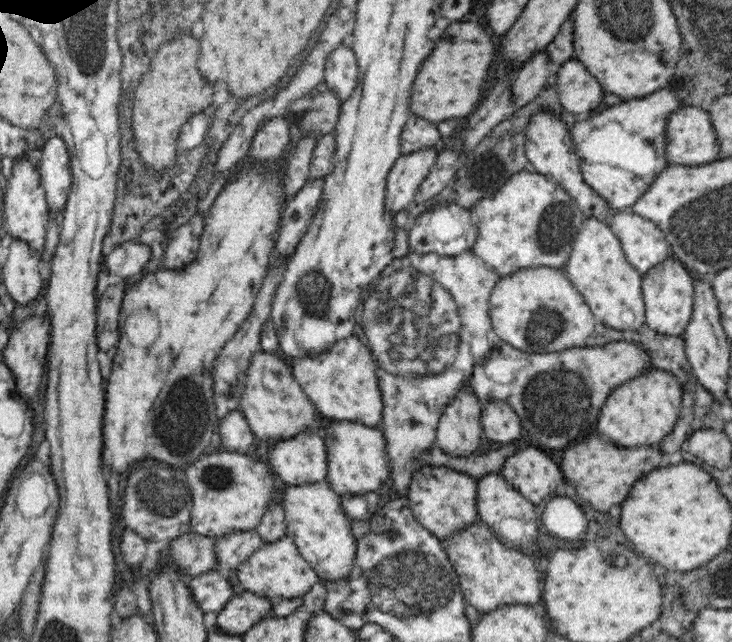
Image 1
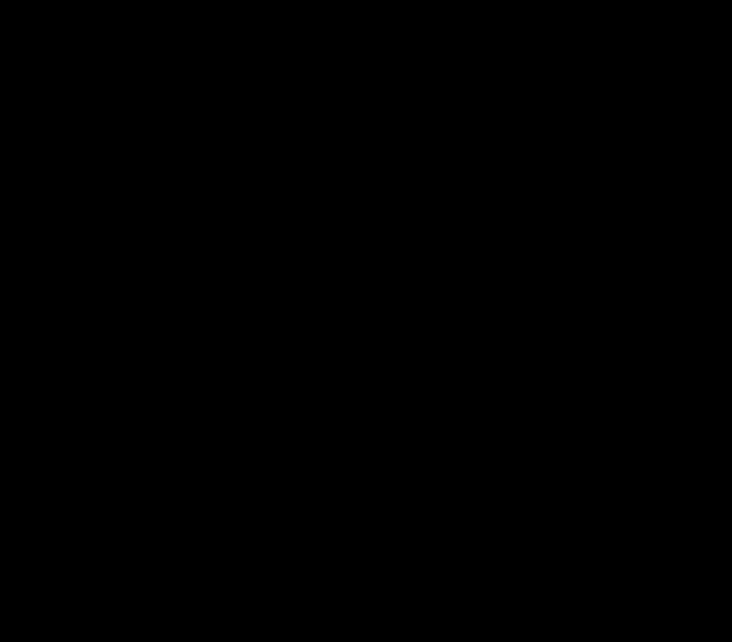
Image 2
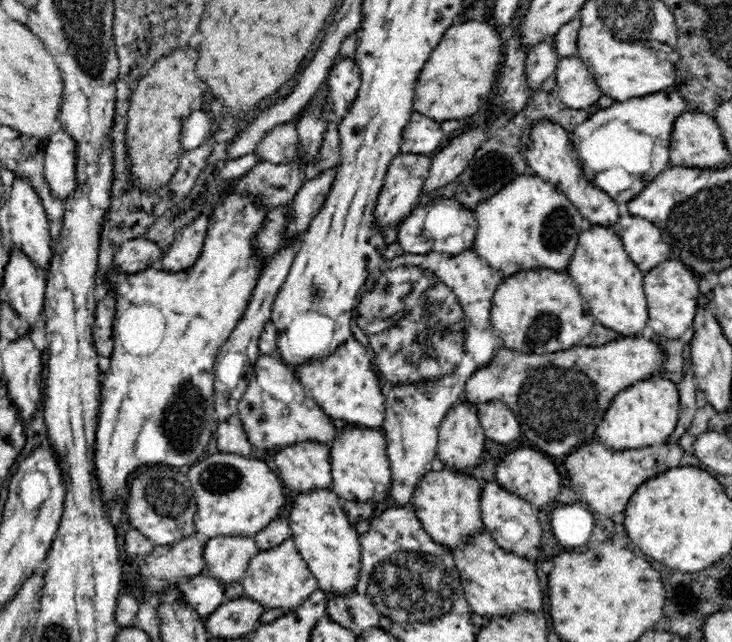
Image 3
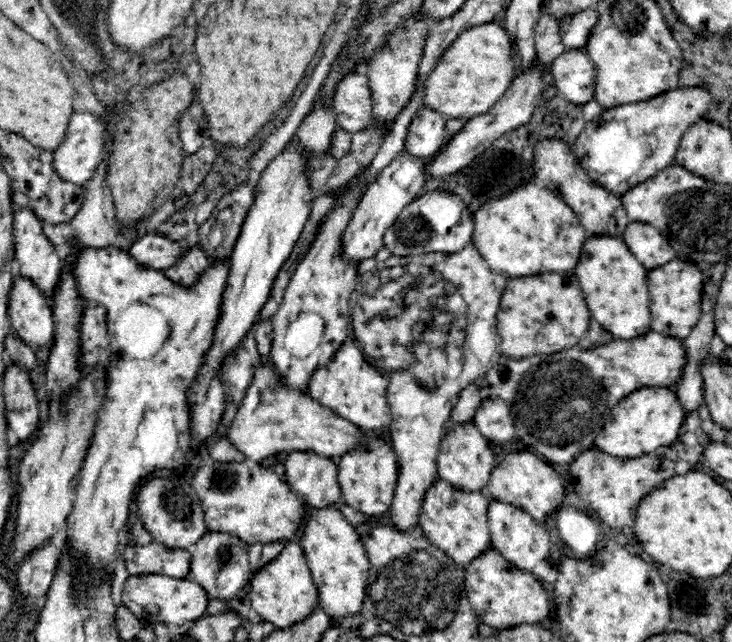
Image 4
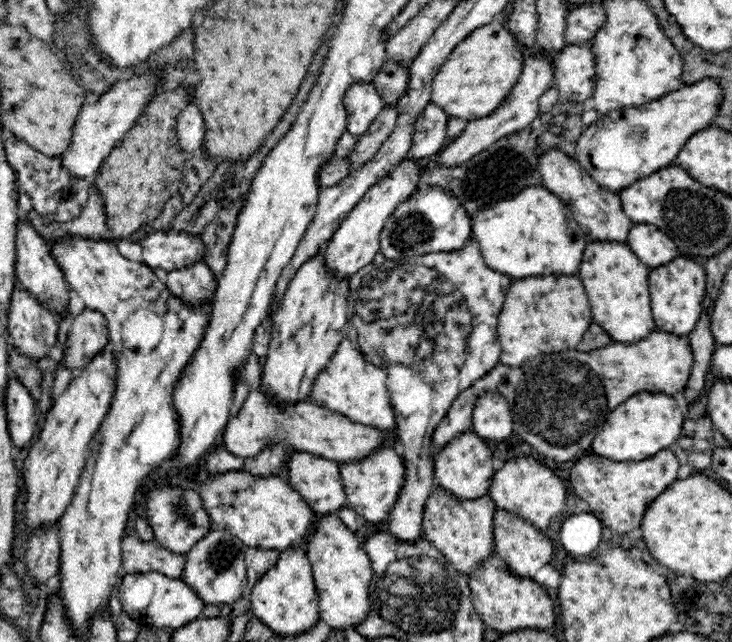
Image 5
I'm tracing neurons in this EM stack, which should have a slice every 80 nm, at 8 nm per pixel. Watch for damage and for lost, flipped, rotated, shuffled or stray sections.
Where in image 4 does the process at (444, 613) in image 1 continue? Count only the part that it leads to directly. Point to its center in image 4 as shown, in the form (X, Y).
(416, 594)

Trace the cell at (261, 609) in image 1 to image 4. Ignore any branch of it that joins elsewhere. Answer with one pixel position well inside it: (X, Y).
(213, 631)

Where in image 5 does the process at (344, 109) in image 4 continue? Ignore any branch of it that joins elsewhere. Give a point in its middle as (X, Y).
(364, 103)

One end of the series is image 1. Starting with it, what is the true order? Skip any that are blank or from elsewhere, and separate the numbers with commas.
1, 3, 4, 5

